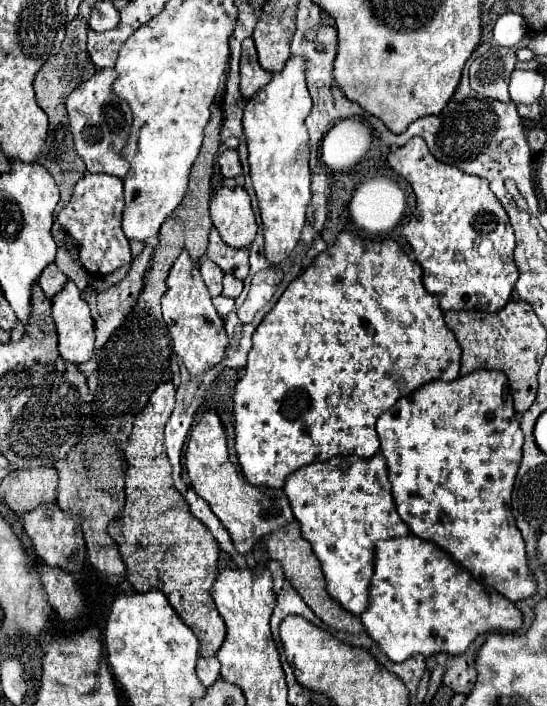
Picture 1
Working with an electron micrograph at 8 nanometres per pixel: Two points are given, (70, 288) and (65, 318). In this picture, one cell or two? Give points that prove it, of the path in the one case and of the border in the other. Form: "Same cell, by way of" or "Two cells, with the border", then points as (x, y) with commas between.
Same cell, by way of (73, 306)

